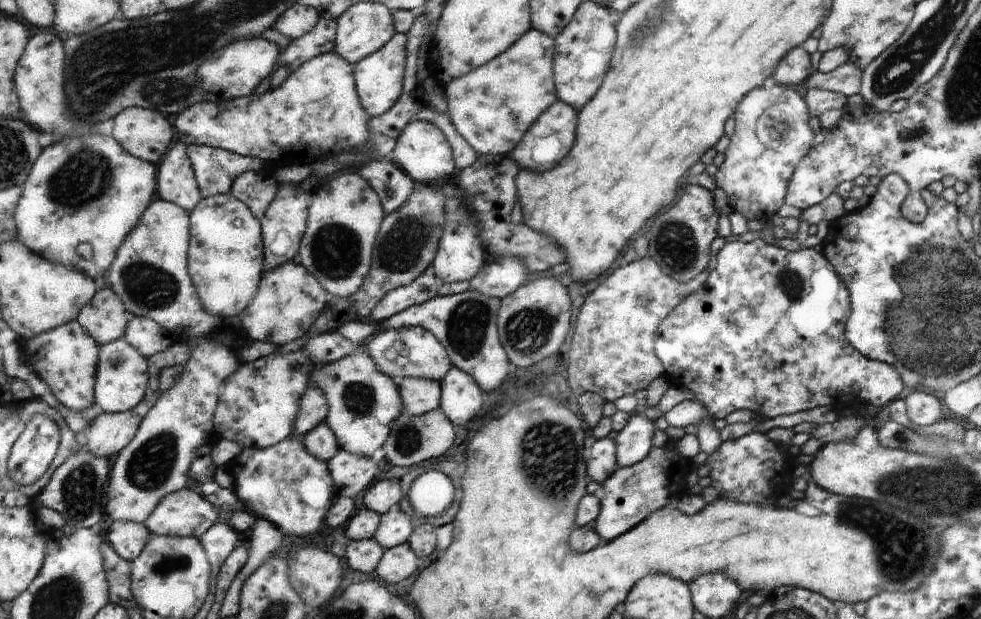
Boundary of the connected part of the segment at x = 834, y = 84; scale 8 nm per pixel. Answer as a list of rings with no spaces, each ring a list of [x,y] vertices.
[[[847,60],[845,64],[841,64],[839,68],[827,72],[827,74],[821,74],[819,70],[813,72],[805,86],[811,90],[811,88],[817,88],[817,90],[829,90],[829,92],[841,92],[845,96],[851,96],[851,94],[859,94],[859,88],[861,88],[861,68]]]

